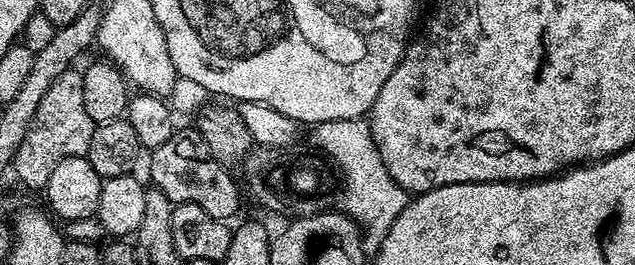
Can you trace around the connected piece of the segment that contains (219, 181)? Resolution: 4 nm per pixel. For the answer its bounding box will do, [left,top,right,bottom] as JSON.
[150,126,240,221]

